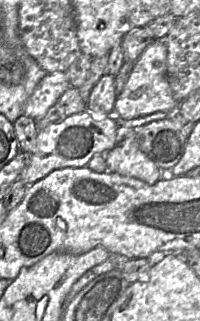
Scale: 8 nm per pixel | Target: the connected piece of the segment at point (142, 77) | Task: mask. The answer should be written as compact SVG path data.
M166 36L153 41L134 63L134 68L122 92L116 96L114 112L122 119L129 120L158 111L173 113L180 103L173 97L167 80L167 44Z

